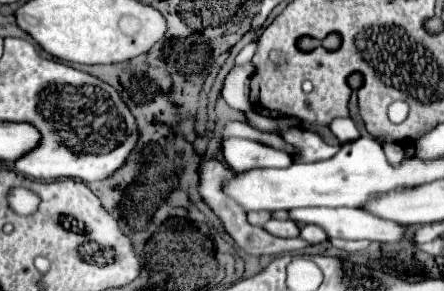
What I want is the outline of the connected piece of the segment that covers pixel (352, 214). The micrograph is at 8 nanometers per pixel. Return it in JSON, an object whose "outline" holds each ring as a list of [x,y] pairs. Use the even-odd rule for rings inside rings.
{"outline":[[[292,209],[290,217],[296,223],[314,223],[326,229],[328,237],[340,239],[368,239],[380,243],[398,243],[404,239],[408,225],[386,221],[362,209]]]}

